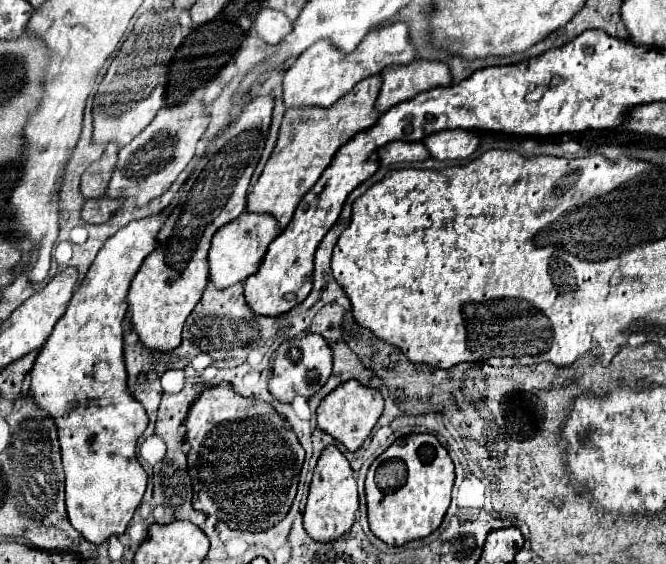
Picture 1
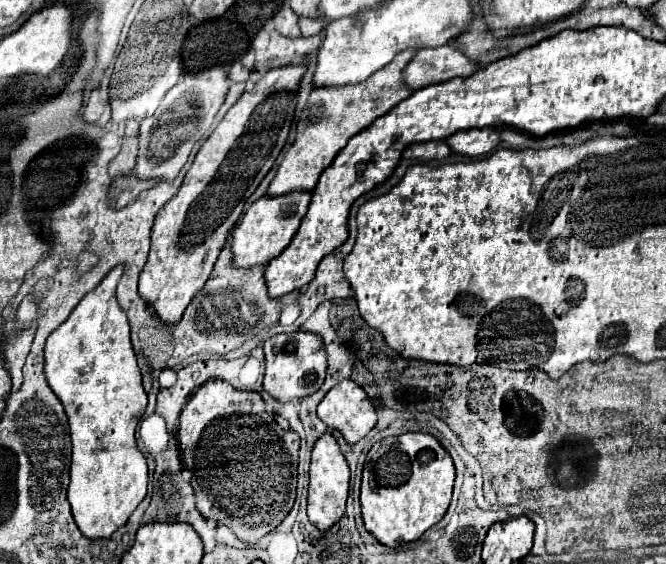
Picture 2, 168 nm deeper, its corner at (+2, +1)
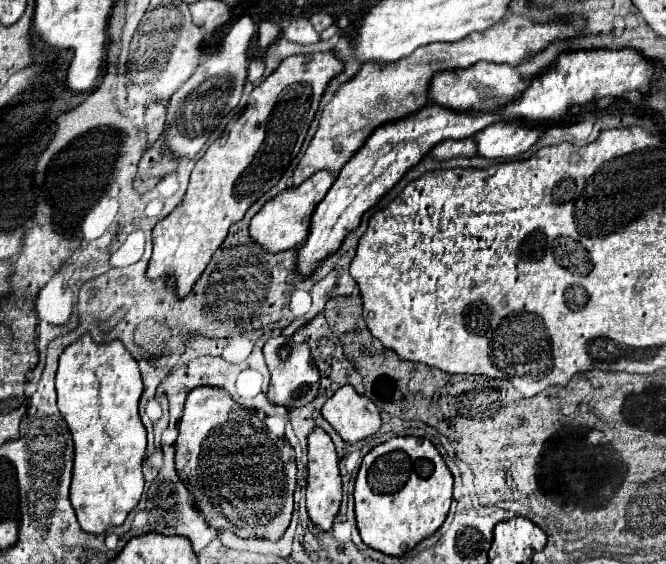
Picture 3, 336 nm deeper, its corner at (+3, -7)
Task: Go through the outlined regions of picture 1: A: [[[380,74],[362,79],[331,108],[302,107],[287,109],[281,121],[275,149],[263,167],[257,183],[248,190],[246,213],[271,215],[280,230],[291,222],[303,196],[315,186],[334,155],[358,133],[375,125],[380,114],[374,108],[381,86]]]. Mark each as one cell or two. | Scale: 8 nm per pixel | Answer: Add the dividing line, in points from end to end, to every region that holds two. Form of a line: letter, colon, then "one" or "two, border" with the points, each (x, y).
A: one

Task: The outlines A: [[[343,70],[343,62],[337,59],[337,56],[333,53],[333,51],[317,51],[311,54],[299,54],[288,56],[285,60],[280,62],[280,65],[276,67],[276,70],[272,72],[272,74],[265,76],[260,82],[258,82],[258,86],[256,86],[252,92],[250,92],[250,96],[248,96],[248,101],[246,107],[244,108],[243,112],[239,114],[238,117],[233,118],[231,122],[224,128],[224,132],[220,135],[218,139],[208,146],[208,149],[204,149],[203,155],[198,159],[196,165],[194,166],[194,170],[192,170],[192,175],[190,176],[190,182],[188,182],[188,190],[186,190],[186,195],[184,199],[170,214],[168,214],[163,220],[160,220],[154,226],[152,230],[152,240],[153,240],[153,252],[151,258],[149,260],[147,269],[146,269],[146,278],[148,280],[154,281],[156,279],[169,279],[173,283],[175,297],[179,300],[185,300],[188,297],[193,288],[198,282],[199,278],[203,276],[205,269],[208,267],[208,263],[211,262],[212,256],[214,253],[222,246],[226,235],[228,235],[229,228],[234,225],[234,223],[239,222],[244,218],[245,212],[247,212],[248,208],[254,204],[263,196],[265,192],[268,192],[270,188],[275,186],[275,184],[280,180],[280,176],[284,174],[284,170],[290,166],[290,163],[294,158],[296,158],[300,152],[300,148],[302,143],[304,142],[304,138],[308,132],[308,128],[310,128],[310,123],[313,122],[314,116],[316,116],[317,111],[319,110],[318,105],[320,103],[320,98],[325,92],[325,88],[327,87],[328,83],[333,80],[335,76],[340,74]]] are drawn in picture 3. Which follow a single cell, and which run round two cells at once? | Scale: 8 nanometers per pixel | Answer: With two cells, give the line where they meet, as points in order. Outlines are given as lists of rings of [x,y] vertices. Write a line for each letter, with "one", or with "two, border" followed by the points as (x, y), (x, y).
A: one

